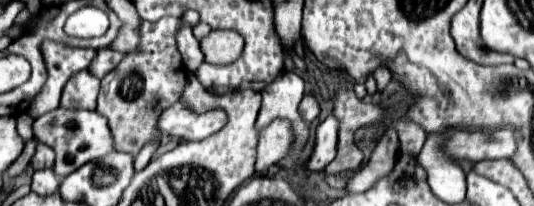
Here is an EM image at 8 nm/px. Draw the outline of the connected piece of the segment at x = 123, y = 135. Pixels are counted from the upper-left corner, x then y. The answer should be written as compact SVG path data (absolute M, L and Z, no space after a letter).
M178 18L142 22L138 48L134 52L128 52L122 62L102 78L98 112L108 120L114 148L120 152L138 154L148 140L160 138L160 130L156 124L158 116L180 98L182 86L186 82L186 72L174 40L176 30Z

